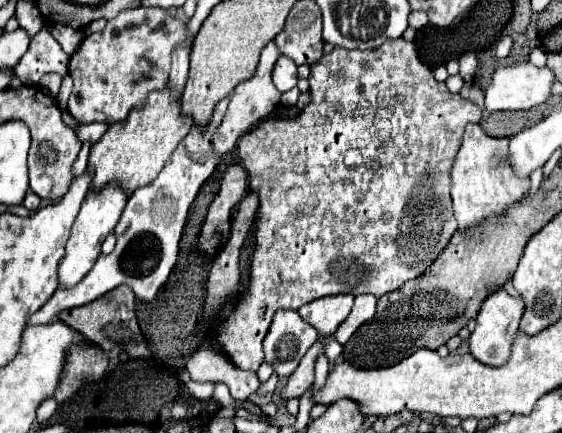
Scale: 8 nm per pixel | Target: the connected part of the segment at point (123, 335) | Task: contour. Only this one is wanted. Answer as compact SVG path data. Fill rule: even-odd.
M121 285L117 289L105 293L101 299L97 299L93 303L87 303L83 307L61 311L61 315L57 315L57 317L67 327L85 335L91 343L95 343L95 345L99 345L107 351L127 351L129 357L151 357L149 347L145 345L143 335L141 335L139 325L137 325L135 295L133 295L133 291L129 291L127 285Z

